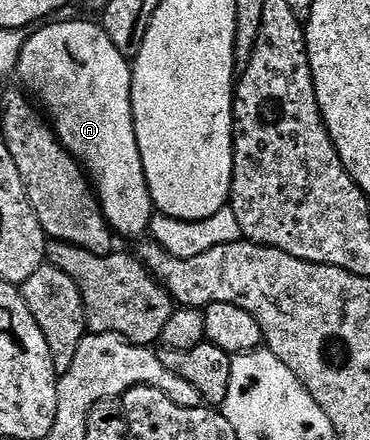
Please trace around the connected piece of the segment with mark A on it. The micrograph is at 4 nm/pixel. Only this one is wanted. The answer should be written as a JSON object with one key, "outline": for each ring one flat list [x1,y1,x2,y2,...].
{"outline":[[58,20,35,28,27,36,16,77,40,105,42,100,41,108,48,114,58,140,84,166,102,204,106,224,115,234,141,238,156,210,136,139,131,62,97,20]]}

